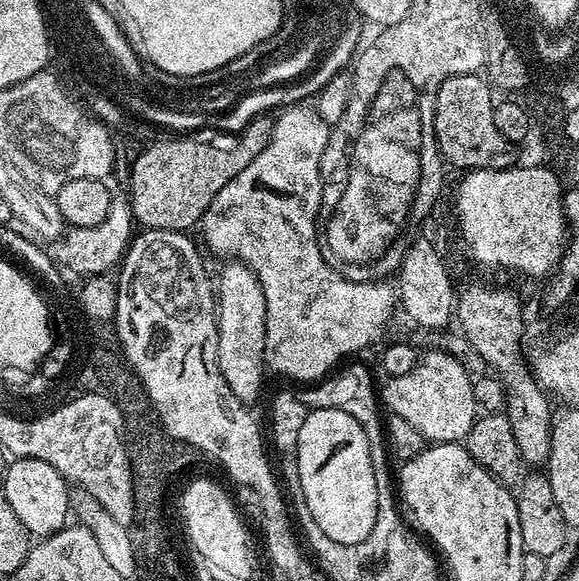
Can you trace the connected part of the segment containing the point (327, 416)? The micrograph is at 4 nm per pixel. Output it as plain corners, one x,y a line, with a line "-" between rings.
335,408
308,411
299,431
297,458
300,497
305,499
313,523
323,528
323,536
339,544
359,544
359,540
367,540
367,536
371,536
371,528
375,528
377,515
377,471
373,468
373,451
367,444
363,428
359,428
359,420

